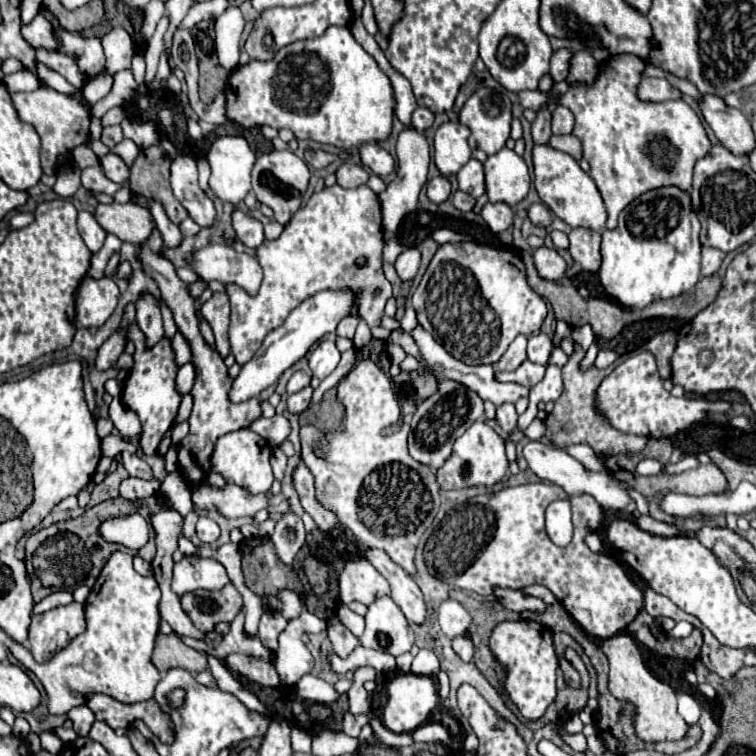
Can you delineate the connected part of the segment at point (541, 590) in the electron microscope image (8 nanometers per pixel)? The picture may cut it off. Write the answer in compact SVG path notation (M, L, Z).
M529 585L529 587L525 587L523 589L525 593L529 593L529 595L535 595L535 597L539 597L539 599L543 599L547 605L553 605L557 599L551 595L551 591L547 589L547 587L543 587L543 585Z

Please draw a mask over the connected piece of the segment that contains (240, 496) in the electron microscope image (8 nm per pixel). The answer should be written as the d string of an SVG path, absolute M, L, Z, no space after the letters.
M227 485L223 489L199 487L193 493L193 503L203 509L219 511L223 517L251 517L257 511L269 507L271 491L267 495L251 495L237 485Z

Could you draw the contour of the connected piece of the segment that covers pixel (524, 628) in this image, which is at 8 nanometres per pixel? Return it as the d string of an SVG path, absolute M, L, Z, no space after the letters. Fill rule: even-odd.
M503 621L493 629L489 647L507 669L505 689L511 695L511 701L517 705L525 719L539 719L557 695L555 673L559 657L553 649L551 629L537 621Z

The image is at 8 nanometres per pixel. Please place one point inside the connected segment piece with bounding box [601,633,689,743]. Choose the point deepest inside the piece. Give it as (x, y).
(656, 717)

